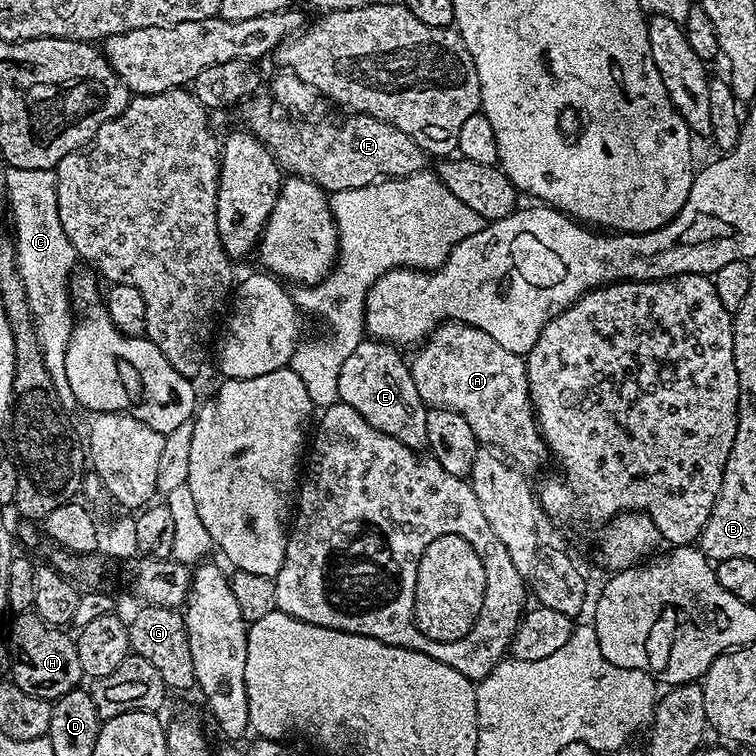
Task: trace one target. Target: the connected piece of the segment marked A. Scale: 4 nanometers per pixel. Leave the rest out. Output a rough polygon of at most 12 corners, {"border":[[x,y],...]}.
{"border":[[459,322],[410,360],[428,408],[521,470],[546,445],[524,356]]}

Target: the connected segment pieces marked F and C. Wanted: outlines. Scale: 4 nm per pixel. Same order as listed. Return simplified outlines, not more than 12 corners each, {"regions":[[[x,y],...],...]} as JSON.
{"regions":[[[271,95],[243,127],[281,173],[331,194],[425,171],[426,153],[378,118],[293,118]],[[5,167],[18,274],[46,370],[73,403],[78,257],[50,168]]]}

